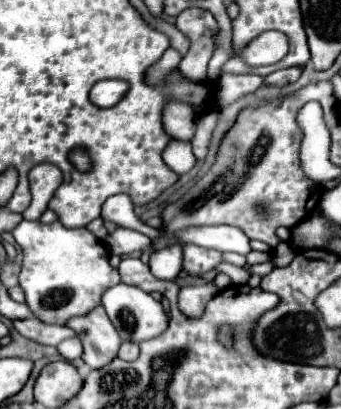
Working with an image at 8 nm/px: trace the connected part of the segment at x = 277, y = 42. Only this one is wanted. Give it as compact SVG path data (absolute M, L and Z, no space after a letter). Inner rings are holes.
M266 31L248 44L242 57L250 65L272 65L278 63L286 53L288 53L288 37L278 31Z

